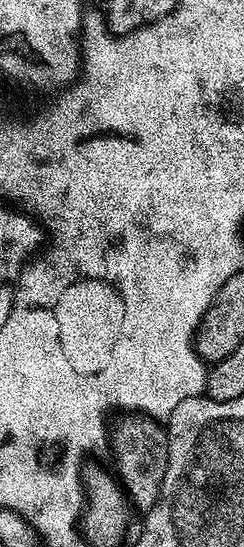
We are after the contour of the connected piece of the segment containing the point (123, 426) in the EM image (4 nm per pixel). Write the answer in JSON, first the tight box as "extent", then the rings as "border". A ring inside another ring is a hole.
{"extent":[109,414,167,514],"border":[[[127,414],[124,417],[124,420],[117,421],[110,429],[109,452],[115,455],[115,464],[119,467],[118,479],[122,487],[140,508],[140,513],[145,514],[159,501],[161,486],[165,482],[167,434],[158,419],[146,414]]]}

